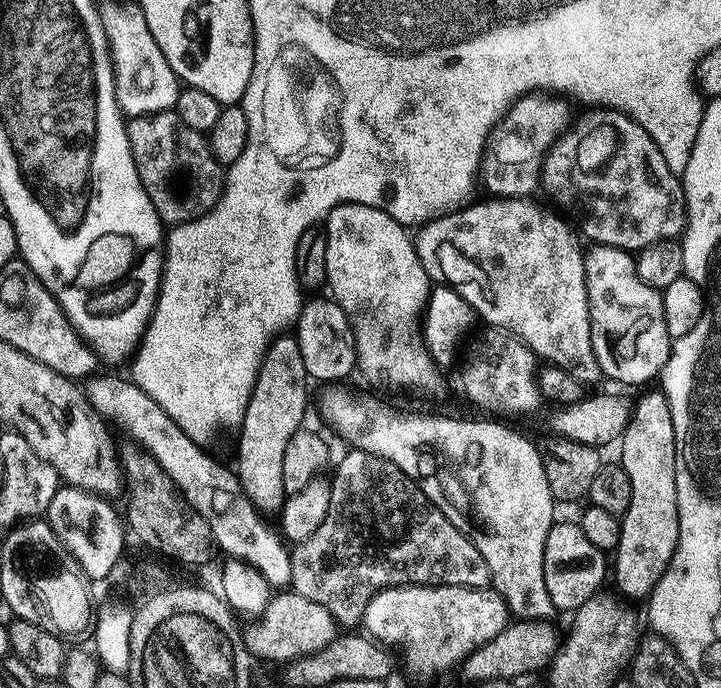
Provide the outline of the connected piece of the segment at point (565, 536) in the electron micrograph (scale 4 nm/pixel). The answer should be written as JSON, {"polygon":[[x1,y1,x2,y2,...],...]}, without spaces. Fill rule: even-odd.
{"polygon":[[553,523,552,528,546,534,546,546,544,547,544,581,546,590,550,594,550,602,558,610,575,610,586,602,586,598,595,596,601,591,604,580,604,560,606,554,593,546,582,534,579,523,560,524]]}

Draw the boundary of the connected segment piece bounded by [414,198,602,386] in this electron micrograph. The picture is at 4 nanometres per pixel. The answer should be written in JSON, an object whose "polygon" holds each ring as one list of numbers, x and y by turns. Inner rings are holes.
{"polygon":[[487,198,481,204,475,202,469,203,467,206,461,206,455,212,448,212,445,216,437,216,436,219,428,221,419,229,420,232,414,237,414,249,416,257,420,260,420,264,428,271,429,281,436,282,441,276,443,283,447,287,452,288,460,295,460,297,471,306,473,313,477,317,480,316,488,326,495,326,521,340,536,353,541,361,547,362,549,365,556,365,560,368,568,369,574,378,581,381,585,386,591,386,596,379,601,379,602,373,596,355,592,352,592,331,590,330,590,318,588,317,588,309,586,307,587,296,584,293,584,256,580,248,576,245,576,240,572,237,572,232,568,229,569,221,563,215,557,214,555,211,547,212,544,208,539,208,532,200,524,200,525,198]]}

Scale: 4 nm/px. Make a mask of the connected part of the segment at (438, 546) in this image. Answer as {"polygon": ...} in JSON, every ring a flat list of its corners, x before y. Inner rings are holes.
{"polygon":[[348,450,336,473,331,473,330,510,322,526,290,552,291,591,330,613,341,629,352,630,364,618,364,611,383,588,435,586,449,584,459,588,488,588,490,577,484,559,468,541,422,494,422,490,394,462,373,452]]}

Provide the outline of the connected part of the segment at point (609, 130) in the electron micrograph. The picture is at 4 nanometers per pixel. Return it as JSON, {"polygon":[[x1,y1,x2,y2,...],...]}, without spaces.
{"polygon":[[597,107,595,110,584,110,584,113,575,120,576,117,571,121,570,127,561,131,553,139,547,151,543,153,544,169,540,172,540,180,544,183,544,192,557,204,557,206,555,205,557,209,565,208,565,210,560,210,567,213,573,221,576,219,580,223,581,230,593,240,593,245,627,250,632,254,639,253,641,248,645,248,646,245,654,243,655,240,661,239,665,235,664,223,668,220,668,184,662,177,652,173,652,159,655,161,658,156,656,144,650,138,650,134,646,134,646,130,642,130,642,126,638,126,638,122,634,122,626,113,617,112,611,108]]}

